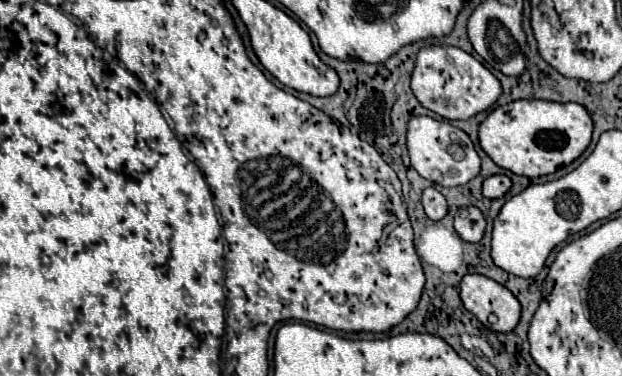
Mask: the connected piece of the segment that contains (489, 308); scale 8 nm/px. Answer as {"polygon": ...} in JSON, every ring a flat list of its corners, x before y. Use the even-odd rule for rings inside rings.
{"polygon":[[464,275,460,281,460,299,492,331,508,333,520,319,518,299,504,285,484,275],[488,315,496,315,496,321,490,323]]}

